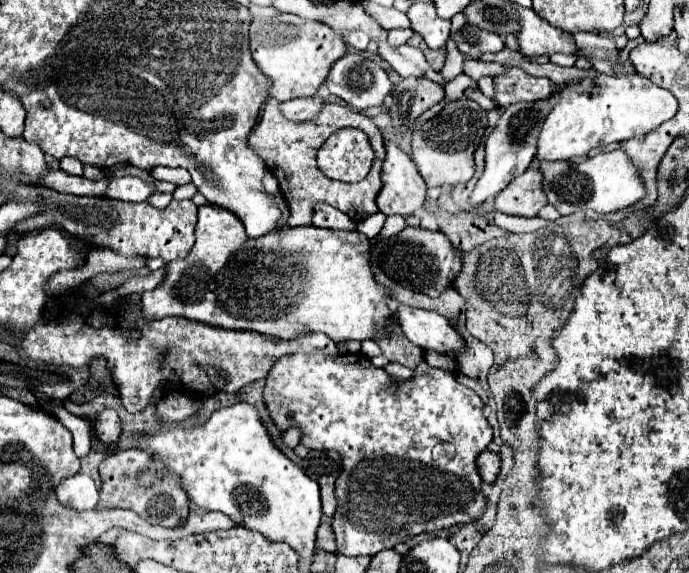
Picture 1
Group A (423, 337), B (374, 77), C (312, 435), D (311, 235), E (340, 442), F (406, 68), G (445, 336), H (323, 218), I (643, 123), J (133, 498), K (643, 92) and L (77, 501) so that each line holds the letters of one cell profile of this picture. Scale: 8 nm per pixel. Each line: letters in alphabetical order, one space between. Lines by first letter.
A G
B
C E
D
F
H
I K
J
L

